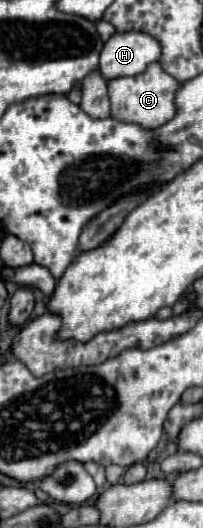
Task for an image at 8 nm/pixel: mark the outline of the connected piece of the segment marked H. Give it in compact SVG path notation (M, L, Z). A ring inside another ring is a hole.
M144 32L112 34L100 52L100 74L106 80L120 76L136 76L150 62L158 62L160 46Z

